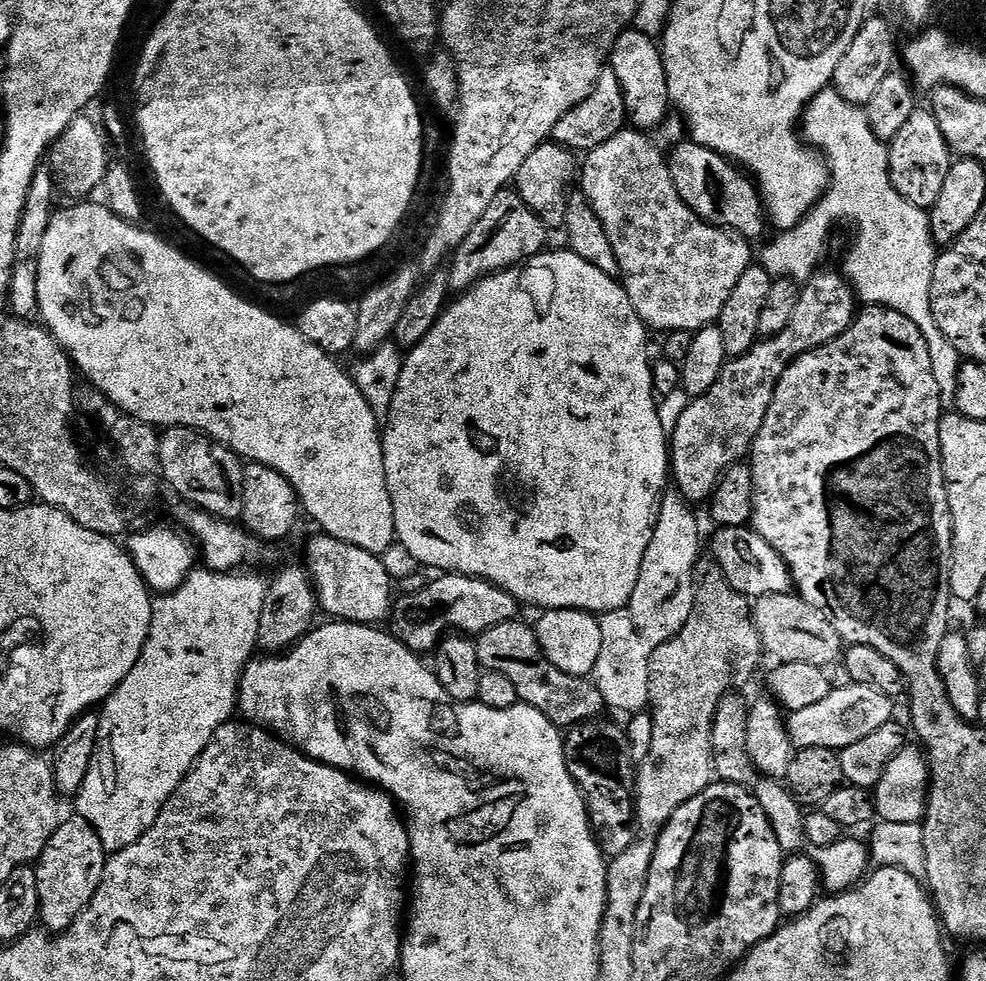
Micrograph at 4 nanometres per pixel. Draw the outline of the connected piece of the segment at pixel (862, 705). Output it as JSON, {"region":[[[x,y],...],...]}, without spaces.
{"region":[[[849,683],[840,688],[835,687],[831,694],[822,698],[817,705],[806,706],[803,710],[789,713],[786,720],[787,732],[793,749],[804,750],[808,748],[826,748],[839,752],[850,746],[851,743],[858,742],[859,739],[866,738],[869,734],[874,734],[879,727],[891,723],[893,719],[895,701],[873,687],[862,686],[861,684]]]}

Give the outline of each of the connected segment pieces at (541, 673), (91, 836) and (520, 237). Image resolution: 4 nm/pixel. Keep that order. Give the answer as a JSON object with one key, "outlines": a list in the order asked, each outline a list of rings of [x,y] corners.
{"outlines":[[[[517,618],[502,622],[480,633],[476,649],[481,669],[506,674],[506,678],[518,686],[520,703],[534,706],[534,710],[542,710],[542,714],[546,714],[546,718],[550,718],[550,722],[554,722],[561,730],[571,730],[577,724],[597,719],[603,713],[600,711],[606,708],[599,688],[591,679],[558,670],[558,666],[546,658],[536,637],[535,627],[531,623],[523,624],[522,620]]],[[[79,814],[61,819],[56,833],[35,865],[40,899],[40,920],[49,933],[66,932],[76,917],[92,903],[104,877],[106,853],[98,834]]],[[[501,194],[496,201],[482,214],[478,226],[466,234],[454,255],[451,257],[452,268],[448,273],[448,287],[453,293],[463,294],[472,288],[478,281],[495,272],[505,272],[507,268],[517,267],[533,256],[539,256],[549,247],[548,236],[550,229],[534,214],[534,210],[526,204],[518,194]]]]}

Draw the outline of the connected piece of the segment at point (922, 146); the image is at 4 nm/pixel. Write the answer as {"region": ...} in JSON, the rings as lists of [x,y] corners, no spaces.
{"region":[[[917,110],[910,114],[906,126],[902,126],[902,130],[898,130],[896,137],[888,144],[890,178],[894,182],[894,190],[898,190],[906,202],[914,202],[914,206],[925,210],[930,210],[938,202],[953,159],[953,153],[942,130],[938,130],[936,116],[931,110]]]}

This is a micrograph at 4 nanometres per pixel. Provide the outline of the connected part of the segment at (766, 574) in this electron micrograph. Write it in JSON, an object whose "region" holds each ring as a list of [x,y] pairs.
{"region":[[[748,526],[720,528],[717,533],[712,540],[711,559],[715,560],[726,582],[730,582],[730,586],[734,586],[738,594],[749,598],[759,598],[793,591],[792,571],[778,554],[778,550],[774,550],[770,542],[766,542],[766,538],[762,538]]]}

